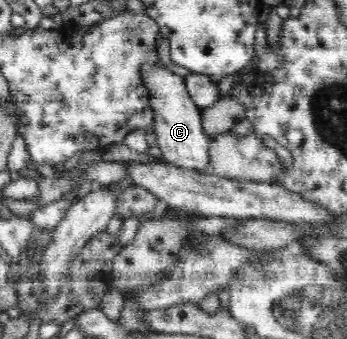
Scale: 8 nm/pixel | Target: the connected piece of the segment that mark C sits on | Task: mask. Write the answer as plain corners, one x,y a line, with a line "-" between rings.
144,63
140,72
146,92
150,96
148,100
152,102
154,132
164,162
201,174
209,172
209,148
212,141
206,136
206,132
202,131
201,112
188,95
185,78
174,74
160,63

